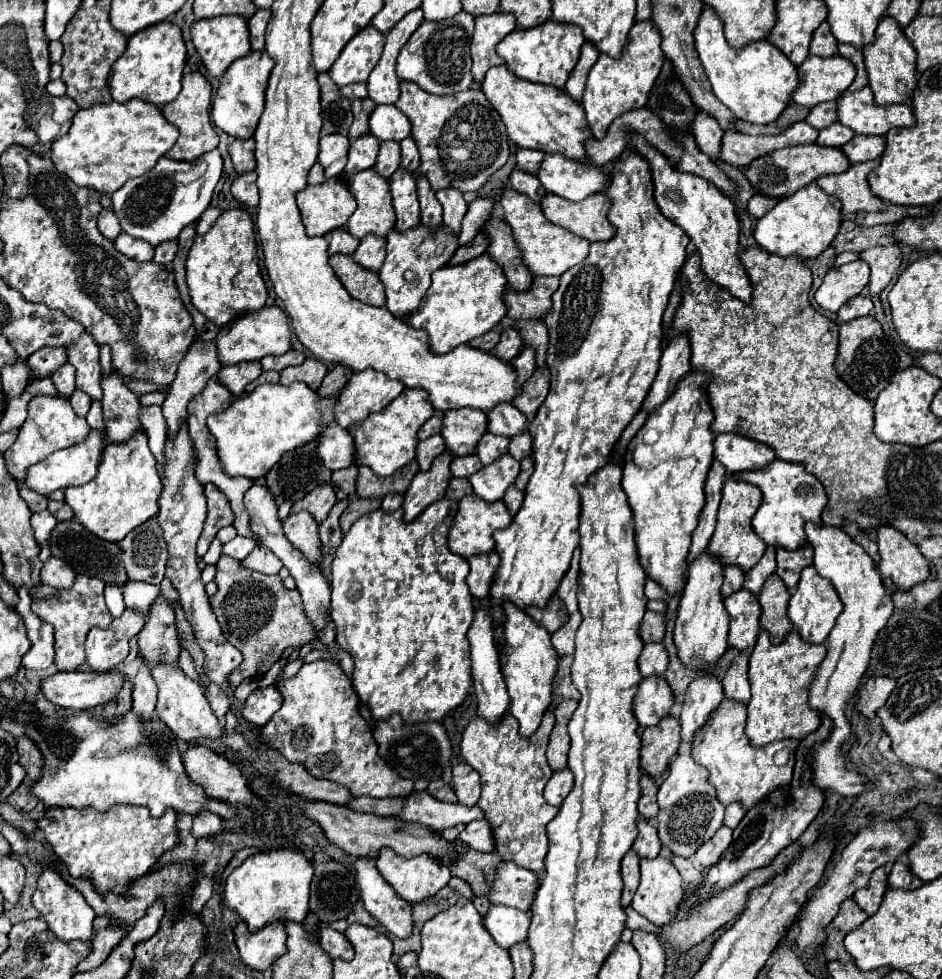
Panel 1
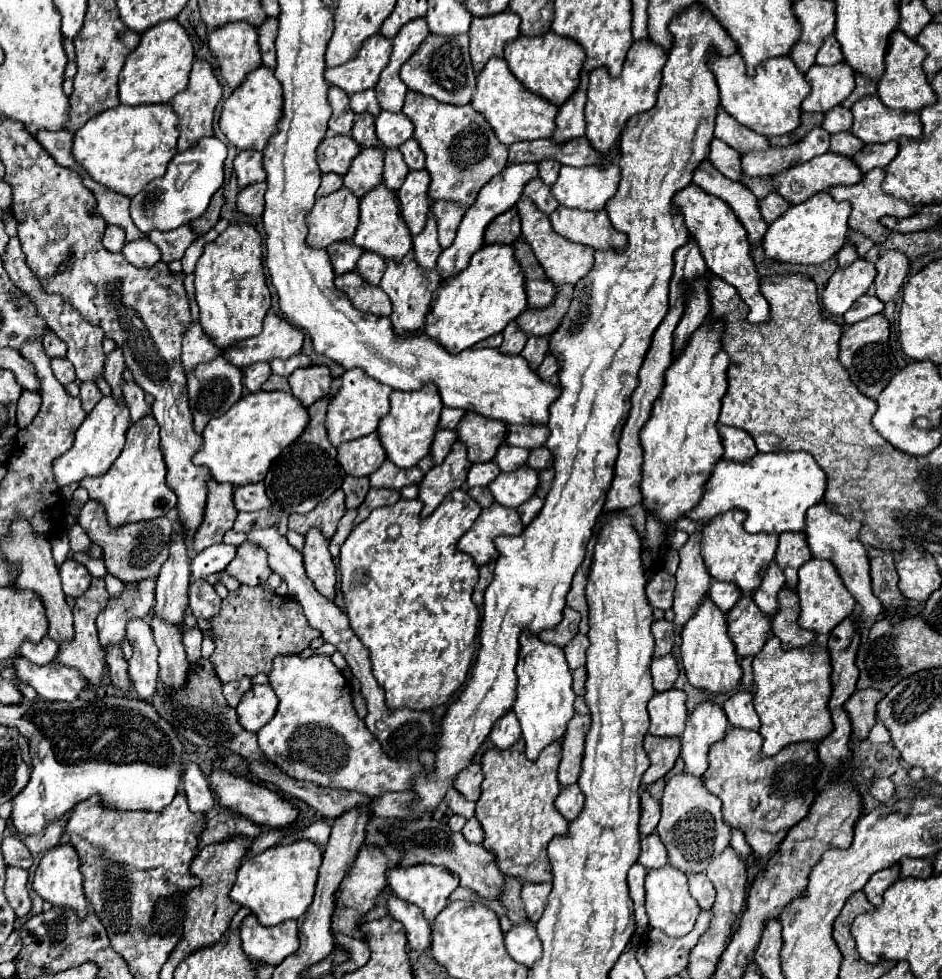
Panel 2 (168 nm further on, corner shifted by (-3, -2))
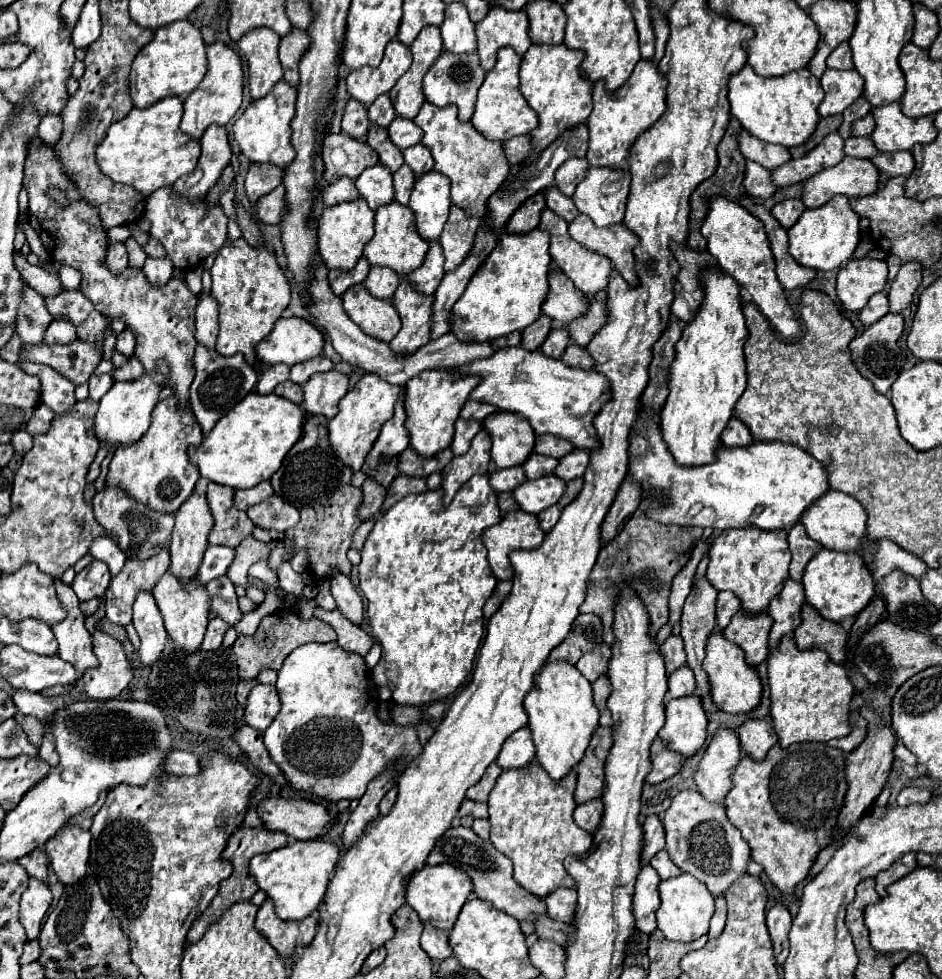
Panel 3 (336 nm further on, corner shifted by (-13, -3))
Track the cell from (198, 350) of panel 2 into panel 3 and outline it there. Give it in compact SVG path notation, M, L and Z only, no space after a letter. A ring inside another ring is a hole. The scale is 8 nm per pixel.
M206 295L198 301L196 307L196 341L206 349L216 347L218 335L218 303Z

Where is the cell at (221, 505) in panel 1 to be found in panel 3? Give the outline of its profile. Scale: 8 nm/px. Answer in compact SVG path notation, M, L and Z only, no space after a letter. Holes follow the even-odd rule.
M208 483L208 507L214 517L214 527L208 535L210 545L236 547L244 537L254 529L254 523L248 521L248 515L234 507L234 489L224 485Z

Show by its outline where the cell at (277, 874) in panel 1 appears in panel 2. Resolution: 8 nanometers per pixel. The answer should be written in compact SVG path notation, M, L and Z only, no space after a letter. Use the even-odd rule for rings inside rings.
M296 840L292 844L282 844L268 848L256 856L248 856L237 872L229 896L240 906L254 904L258 920L266 926L276 926L284 920L296 920L306 912L314 896L318 868L322 864L322 850L310 840Z

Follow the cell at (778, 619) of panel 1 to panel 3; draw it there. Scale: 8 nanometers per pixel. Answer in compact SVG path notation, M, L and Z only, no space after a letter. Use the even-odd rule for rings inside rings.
M808 603L802 605L802 623L794 629L794 639L798 649L824 649L832 661L844 661L848 633L838 623L822 619Z

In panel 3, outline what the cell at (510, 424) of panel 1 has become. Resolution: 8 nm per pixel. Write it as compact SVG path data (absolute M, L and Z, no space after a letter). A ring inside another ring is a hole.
M536 435L536 443L534 443L534 451L540 455L550 455L550 457L564 457L566 453L570 453L574 449L574 445L568 439L556 437L556 435Z

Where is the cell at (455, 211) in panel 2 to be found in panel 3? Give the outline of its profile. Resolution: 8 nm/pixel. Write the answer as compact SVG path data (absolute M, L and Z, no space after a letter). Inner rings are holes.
M452 205L450 219L448 219L442 235L438 237L438 241L444 249L444 257L446 257L446 263L444 263L446 271L456 269L464 261L464 257L468 255L468 249L472 247L474 233L480 225L482 225L480 219L468 217L462 209Z

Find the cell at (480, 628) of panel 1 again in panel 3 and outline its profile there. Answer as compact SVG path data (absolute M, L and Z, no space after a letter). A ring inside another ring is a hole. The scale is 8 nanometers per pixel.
M522 727L504 741L496 763L502 769L516 769L526 767L532 759L534 759L534 743L530 737L530 729Z

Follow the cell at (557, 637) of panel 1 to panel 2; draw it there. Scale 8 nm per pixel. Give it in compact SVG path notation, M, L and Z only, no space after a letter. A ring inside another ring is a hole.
M578 634L578 636L564 648L570 670L576 670L576 668L580 668L580 666L586 664L586 650L588 650L588 646L590 646L588 636Z

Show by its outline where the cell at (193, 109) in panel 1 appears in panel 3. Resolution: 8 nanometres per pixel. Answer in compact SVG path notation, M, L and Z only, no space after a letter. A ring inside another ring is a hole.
M214 43L208 47L208 73L202 83L186 97L184 117L180 129L198 141L210 125L226 125L242 103L242 63L236 51L224 43Z

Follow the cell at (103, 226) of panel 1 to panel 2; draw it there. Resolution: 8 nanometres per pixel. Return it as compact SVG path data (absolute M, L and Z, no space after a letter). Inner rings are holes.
M108 226L102 242L104 242L106 250L110 250L110 252L120 252L120 250L124 248L124 232L122 232L122 228L118 228L118 226Z

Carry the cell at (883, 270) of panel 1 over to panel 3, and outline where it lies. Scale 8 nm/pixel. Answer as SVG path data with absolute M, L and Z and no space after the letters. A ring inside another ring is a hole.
M908 261L900 267L894 281L890 281L890 311L900 313L904 307L910 305L914 291L922 281L922 265L916 261Z

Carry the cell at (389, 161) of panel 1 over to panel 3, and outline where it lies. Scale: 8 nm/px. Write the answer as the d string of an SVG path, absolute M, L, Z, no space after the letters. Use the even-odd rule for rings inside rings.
M404 163L396 173L394 173L394 189L396 189L396 201L406 205L408 203L408 197L410 197L410 191L412 191L412 185L414 185L414 173L412 169Z

